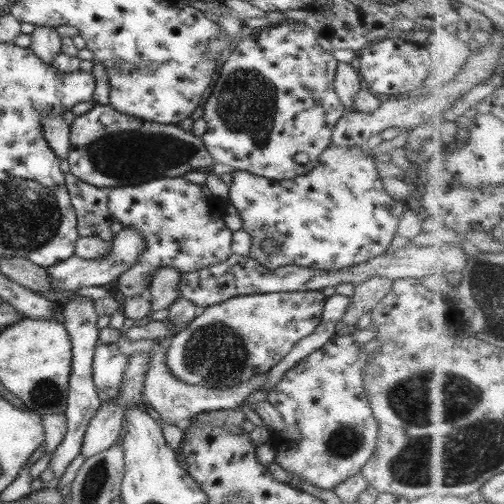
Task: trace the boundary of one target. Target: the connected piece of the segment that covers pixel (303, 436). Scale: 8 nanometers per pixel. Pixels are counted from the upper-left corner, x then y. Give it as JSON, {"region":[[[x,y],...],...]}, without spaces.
{"region":[[[334,334],[323,346],[319,347],[315,352],[311,352],[305,358],[298,360],[291,368],[288,368],[279,380],[275,383],[274,388],[271,387],[265,394],[264,400],[268,403],[271,403],[275,410],[279,411],[282,423],[284,424],[284,429],[279,434],[274,437],[271,434],[271,438],[275,440],[275,444],[278,441],[283,439],[287,442],[287,450],[284,451],[284,454],[278,454],[274,459],[275,464],[278,464],[287,474],[290,476],[288,482],[294,480],[294,478],[299,478],[315,488],[320,488],[320,490],[332,490],[332,488],[347,480],[350,476],[353,476],[355,473],[360,471],[363,463],[371,456],[375,446],[375,435],[376,435],[376,424],[374,418],[371,416],[371,409],[369,408],[368,402],[364,397],[364,390],[362,387],[362,374],[364,373],[364,366],[366,362],[370,359],[370,354],[365,355],[359,349],[361,344],[355,343],[351,334]]]}

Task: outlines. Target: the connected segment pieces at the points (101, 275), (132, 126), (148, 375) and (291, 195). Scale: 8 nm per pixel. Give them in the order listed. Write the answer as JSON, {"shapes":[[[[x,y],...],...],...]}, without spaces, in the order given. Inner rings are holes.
{"shapes":[[[[130,226],[121,229],[113,239],[110,254],[97,260],[83,260],[78,256],[70,256],[63,262],[58,262],[53,266],[46,266],[45,272],[50,278],[50,286],[55,291],[61,292],[63,290],[75,290],[76,288],[85,288],[85,286],[103,286],[115,280],[122,272],[125,272],[131,265],[134,264],[135,259],[143,250],[143,239],[140,234],[133,230]]],[[[96,103],[93,108],[76,116],[68,125],[69,146],[67,163],[69,173],[83,182],[96,187],[135,186],[158,178],[177,178],[197,170],[209,170],[214,163],[213,157],[205,150],[201,137],[190,131],[183,131],[178,124],[159,124],[137,117],[121,114],[110,105],[100,106]]],[[[120,336],[115,342],[121,354],[134,356],[134,354],[148,354],[148,363],[142,380],[143,401],[157,412],[161,420],[167,424],[173,424],[181,430],[188,424],[188,420],[200,412],[219,410],[219,409],[235,409],[248,398],[252,392],[256,392],[258,388],[266,383],[267,373],[256,374],[250,376],[247,380],[226,389],[205,388],[187,384],[182,380],[176,379],[171,371],[166,367],[166,342],[151,339],[127,340]]],[[[329,143],[311,171],[281,181],[272,181],[243,170],[231,172],[227,198],[241,219],[241,229],[250,236],[248,257],[270,271],[290,264],[313,270],[339,270],[361,264],[389,250],[389,242],[396,235],[399,217],[408,203],[395,201],[385,193],[375,168],[375,158],[365,153],[364,147],[335,146]],[[265,238],[273,240],[279,250],[274,254],[263,253],[261,242]]]]}

